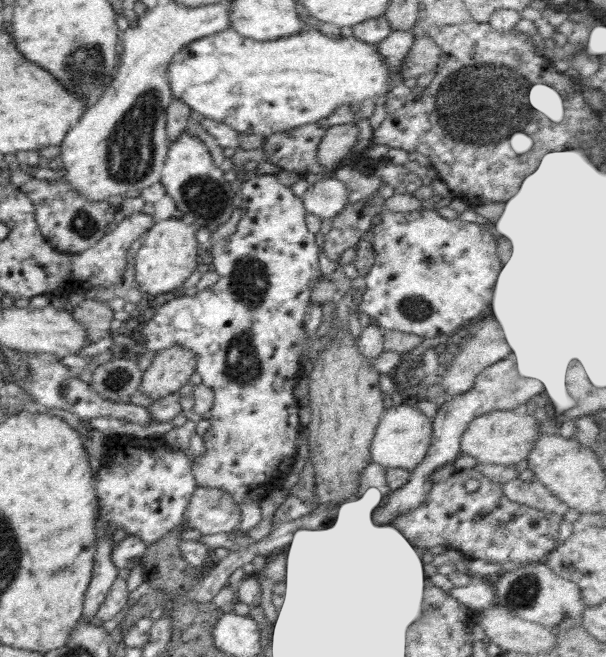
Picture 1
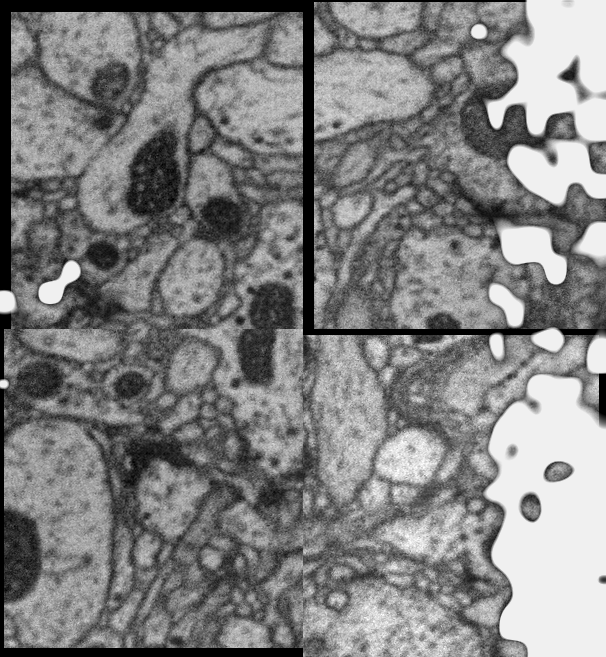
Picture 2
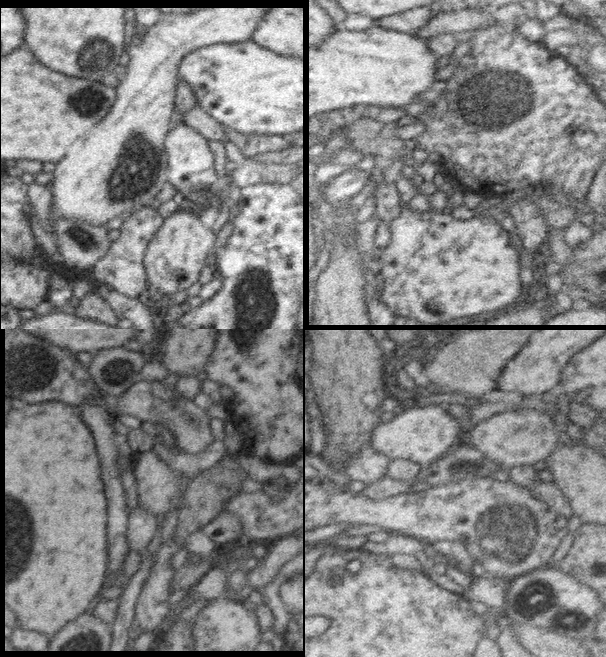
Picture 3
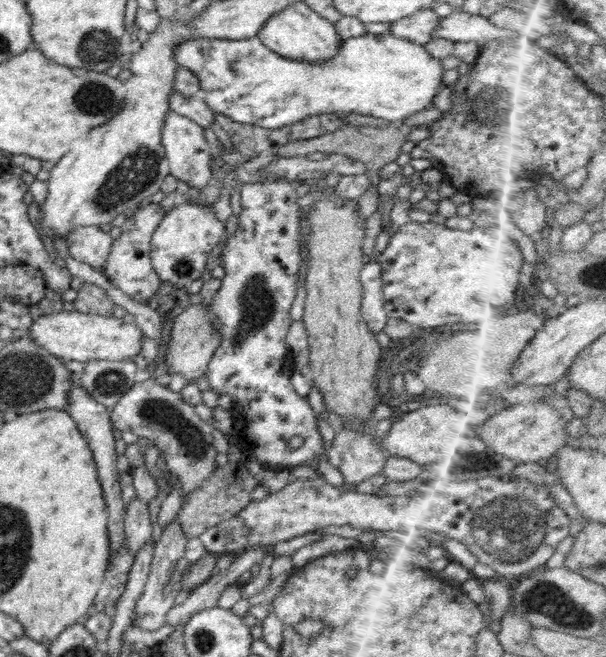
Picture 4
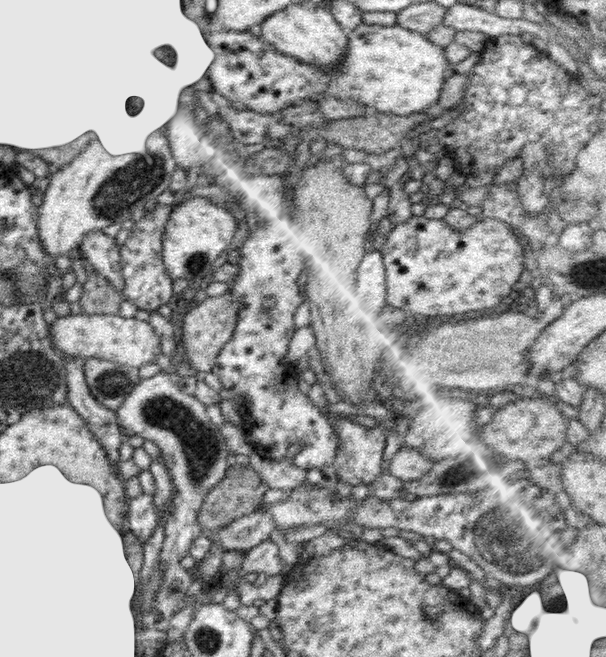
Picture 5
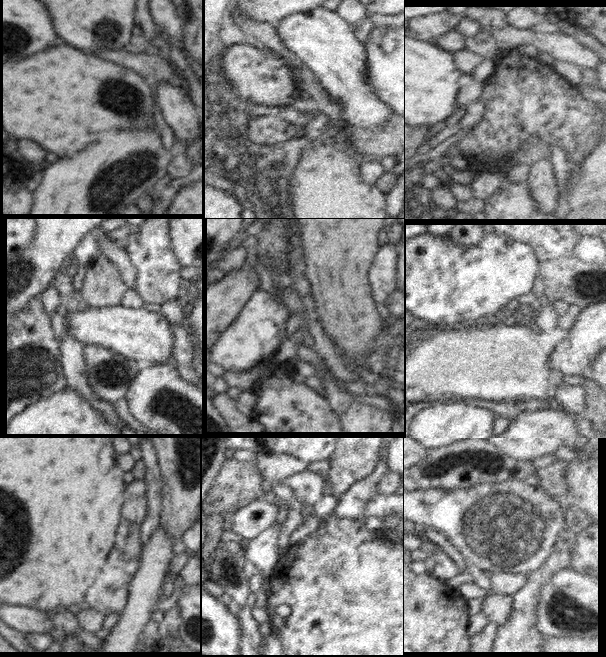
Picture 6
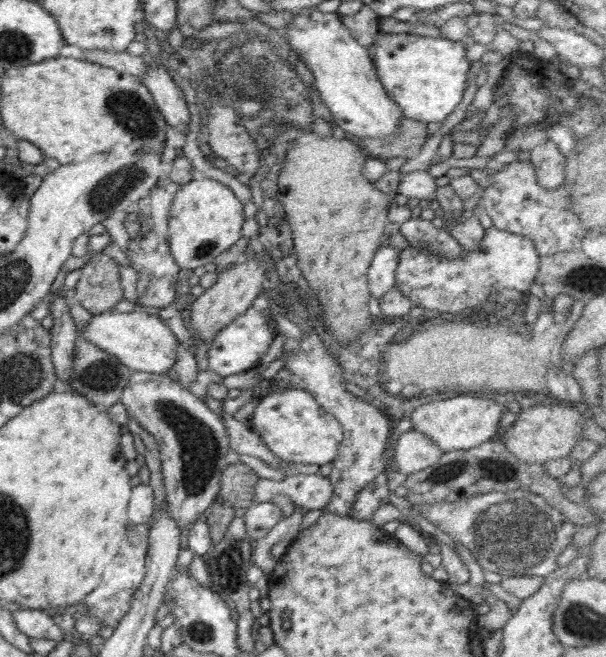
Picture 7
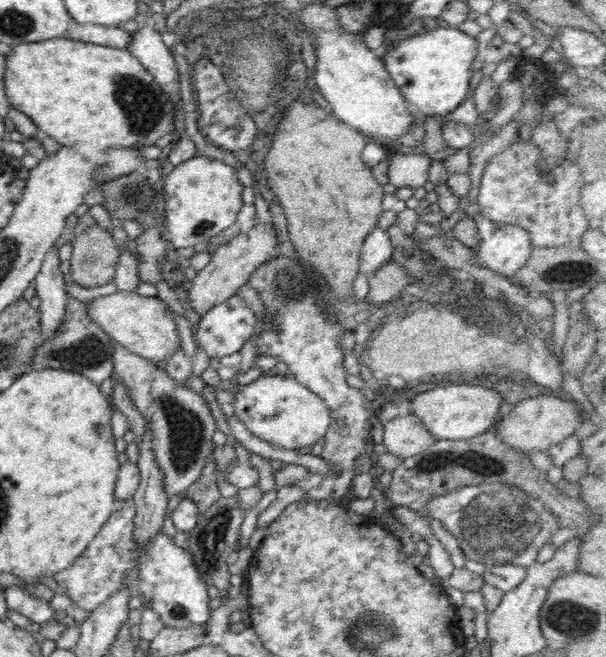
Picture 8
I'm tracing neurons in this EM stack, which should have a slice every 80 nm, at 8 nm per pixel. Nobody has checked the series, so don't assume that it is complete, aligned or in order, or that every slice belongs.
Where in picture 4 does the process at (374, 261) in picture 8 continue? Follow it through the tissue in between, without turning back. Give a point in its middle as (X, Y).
(373, 301)

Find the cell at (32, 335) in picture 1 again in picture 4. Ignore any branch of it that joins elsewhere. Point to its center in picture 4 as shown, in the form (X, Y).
(68, 335)

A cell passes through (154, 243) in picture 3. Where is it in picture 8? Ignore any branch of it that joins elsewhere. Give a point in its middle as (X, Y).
(202, 197)

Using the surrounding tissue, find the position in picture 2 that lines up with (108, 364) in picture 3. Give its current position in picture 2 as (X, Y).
(118, 377)

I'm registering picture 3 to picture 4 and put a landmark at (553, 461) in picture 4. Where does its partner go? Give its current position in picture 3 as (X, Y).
(553, 466)

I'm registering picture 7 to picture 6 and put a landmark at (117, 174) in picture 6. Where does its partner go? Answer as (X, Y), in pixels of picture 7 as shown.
(115, 180)

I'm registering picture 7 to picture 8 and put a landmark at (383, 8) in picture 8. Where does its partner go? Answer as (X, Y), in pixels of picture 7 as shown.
(384, 21)

